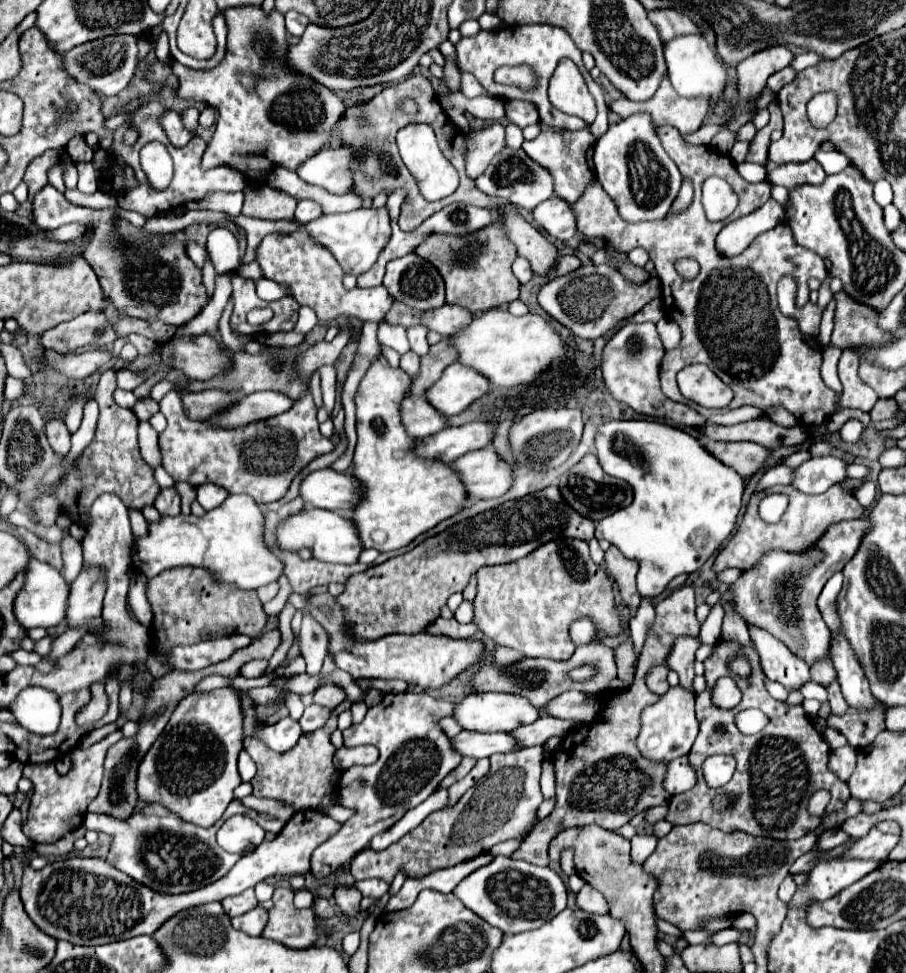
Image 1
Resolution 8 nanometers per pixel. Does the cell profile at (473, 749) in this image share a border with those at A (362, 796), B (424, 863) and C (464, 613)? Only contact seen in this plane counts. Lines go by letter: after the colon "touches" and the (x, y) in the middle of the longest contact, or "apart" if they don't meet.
A: touches (456, 748)
B: touches (505, 753)
C: apart

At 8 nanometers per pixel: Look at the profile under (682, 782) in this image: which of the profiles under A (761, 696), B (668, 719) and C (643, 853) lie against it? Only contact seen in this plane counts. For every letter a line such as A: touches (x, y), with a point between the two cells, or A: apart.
A: touches (696, 777)
B: touches (677, 757)
C: apart

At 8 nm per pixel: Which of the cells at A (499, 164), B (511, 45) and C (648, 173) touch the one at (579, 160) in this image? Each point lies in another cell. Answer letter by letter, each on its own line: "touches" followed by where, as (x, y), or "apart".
A: touches (543, 166)
B: touches (571, 130)
C: touches (593, 159)

